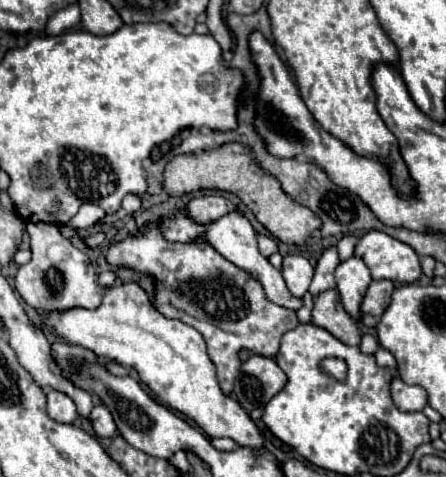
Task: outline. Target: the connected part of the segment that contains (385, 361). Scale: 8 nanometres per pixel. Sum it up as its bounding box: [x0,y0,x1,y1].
[375,348,395,370]

